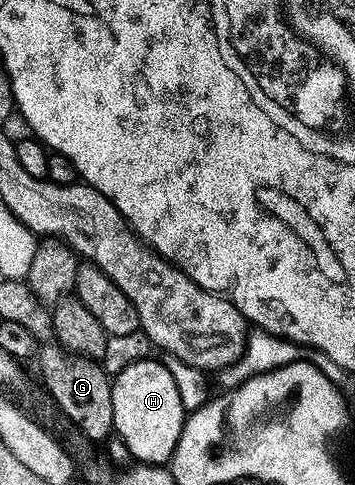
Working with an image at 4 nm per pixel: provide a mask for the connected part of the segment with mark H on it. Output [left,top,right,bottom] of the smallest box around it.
[111,360,185,465]

